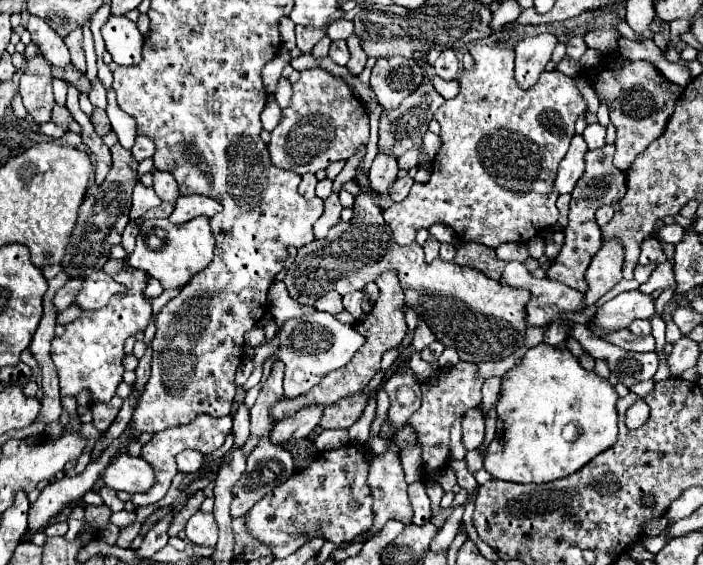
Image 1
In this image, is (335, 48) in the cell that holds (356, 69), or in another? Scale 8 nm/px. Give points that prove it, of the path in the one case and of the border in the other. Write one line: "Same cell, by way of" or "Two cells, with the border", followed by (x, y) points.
Two cells, with the border (346, 40), (350, 52), (350, 60), (348, 61), (348, 64), (346, 66)

